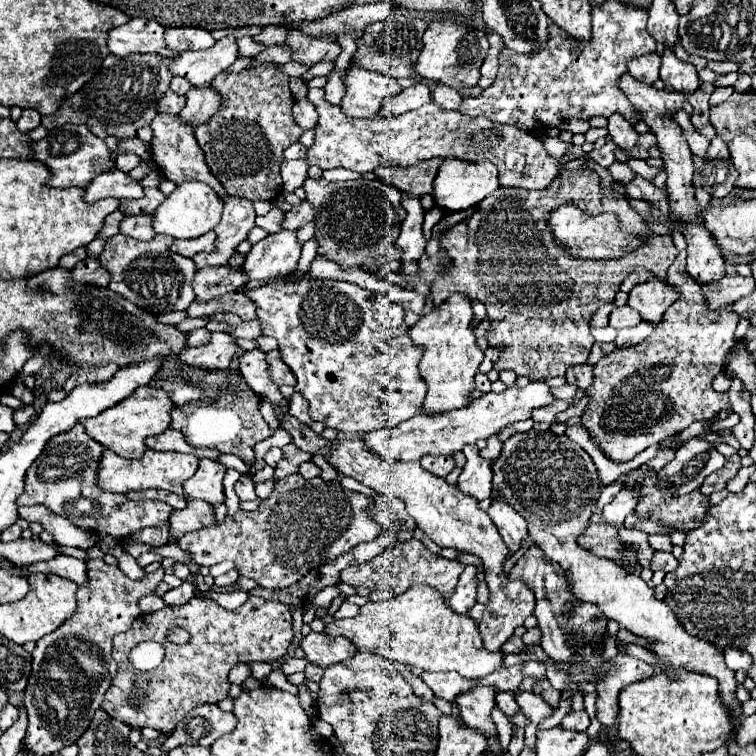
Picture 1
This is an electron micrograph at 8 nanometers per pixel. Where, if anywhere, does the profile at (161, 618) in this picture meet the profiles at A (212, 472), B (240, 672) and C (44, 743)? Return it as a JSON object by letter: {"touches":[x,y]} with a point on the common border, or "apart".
{"A":"apart","B":{"touches":[233,666]},"C":{"touches":[115,659]}}

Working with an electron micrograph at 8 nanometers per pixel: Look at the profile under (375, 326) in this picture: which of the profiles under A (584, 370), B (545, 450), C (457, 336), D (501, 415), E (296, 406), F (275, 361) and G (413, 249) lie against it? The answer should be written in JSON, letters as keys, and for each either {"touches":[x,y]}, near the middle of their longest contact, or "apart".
{"A":"apart","B":"apart","C":{"touches":[419,365]},"D":{"touches":[395,425]},"E":{"touches":[307,402]},"F":{"touches":[288,366]},"G":"apart"}

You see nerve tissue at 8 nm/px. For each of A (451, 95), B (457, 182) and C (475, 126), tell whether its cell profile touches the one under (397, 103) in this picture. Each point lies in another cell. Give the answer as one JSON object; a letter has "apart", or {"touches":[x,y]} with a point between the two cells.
{"A":{"touches":[430,90]},"B":"apart","C":{"touches":[407,111]}}

